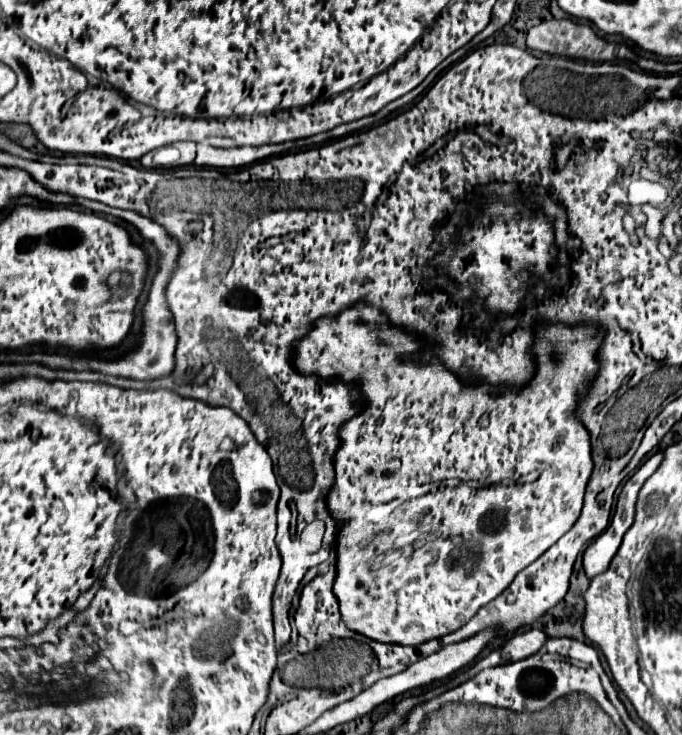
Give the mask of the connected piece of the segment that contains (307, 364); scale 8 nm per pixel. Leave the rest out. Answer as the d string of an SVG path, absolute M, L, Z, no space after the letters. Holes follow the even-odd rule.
M358 304L358 306L348 308L346 312L342 312L338 318L334 318L334 322L318 320L314 330L310 330L310 334L300 344L296 344L296 348L294 348L294 366L298 366L298 370L302 374L316 374L316 376L322 376L326 380L332 380L332 378L338 378L338 376L342 380L358 380L358 376L362 376L362 380L366 380L366 384L362 384L362 392L366 392L366 408L354 420L350 420L350 424L346 424L346 428L342 428L342 448L338 450L338 456L334 456L338 480L326 496L328 510L332 512L332 516L339 527L336 539L337 575L334 594L338 596L338 602L340 602L340 608L342 608L342 620L354 632L360 632L360 634L364 634L368 638L374 638L378 642L396 642L396 644L414 646L414 644L422 644L422 642L432 640L432 638L442 638L442 636L462 628L478 612L480 606L488 604L502 590L506 590L510 586L510 582L514 580L514 576L522 568L532 564L540 554L544 554L560 536L564 536L564 532L570 530L572 524L576 522L576 518L580 516L586 482L588 482L590 472L592 472L592 458L590 458L590 436L588 436L583 424L576 420L574 410L576 410L576 404L578 404L580 396L588 390L588 386L590 386L590 382L592 382L592 378L598 370L594 354L600 346L602 330L600 330L600 326L539 325L538 338L540 338L540 342L534 344L534 352L538 354L536 378L520 394L506 392L506 396L490 396L490 388L482 388L482 386L470 388L468 384L458 384L458 378L450 376L450 372L446 372L446 368L442 368L442 362L438 362L438 360L432 360L428 366L402 362L400 356L402 354L414 354L420 348L420 340L416 338L416 334L410 334L402 328L390 326L378 310L372 310L372 308L366 308L364 304ZM406 344L410 346L408 352L404 352ZM548 356L554 356L554 362L550 366L548 366ZM380 440L384 440L386 444L380 446L378 444ZM392 528L406 530L408 536L412 534L412 538L400 538L398 540L398 536L402 536L402 532L392 530ZM366 538L372 538L370 544L360 548L360 542L366 540Z

